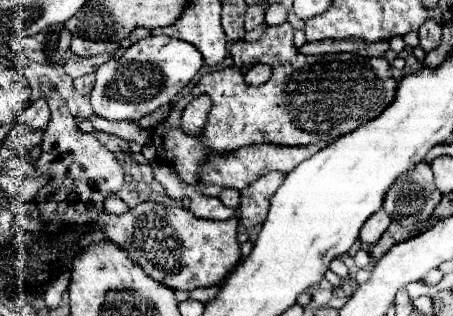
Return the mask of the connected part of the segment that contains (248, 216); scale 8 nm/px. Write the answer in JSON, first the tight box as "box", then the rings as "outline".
{"box":[240,172,284,228],"outline":[[[270,172],[262,176],[258,182],[242,190],[240,198],[240,222],[244,228],[256,228],[266,220],[270,198],[282,184],[284,176],[280,172]]]}

